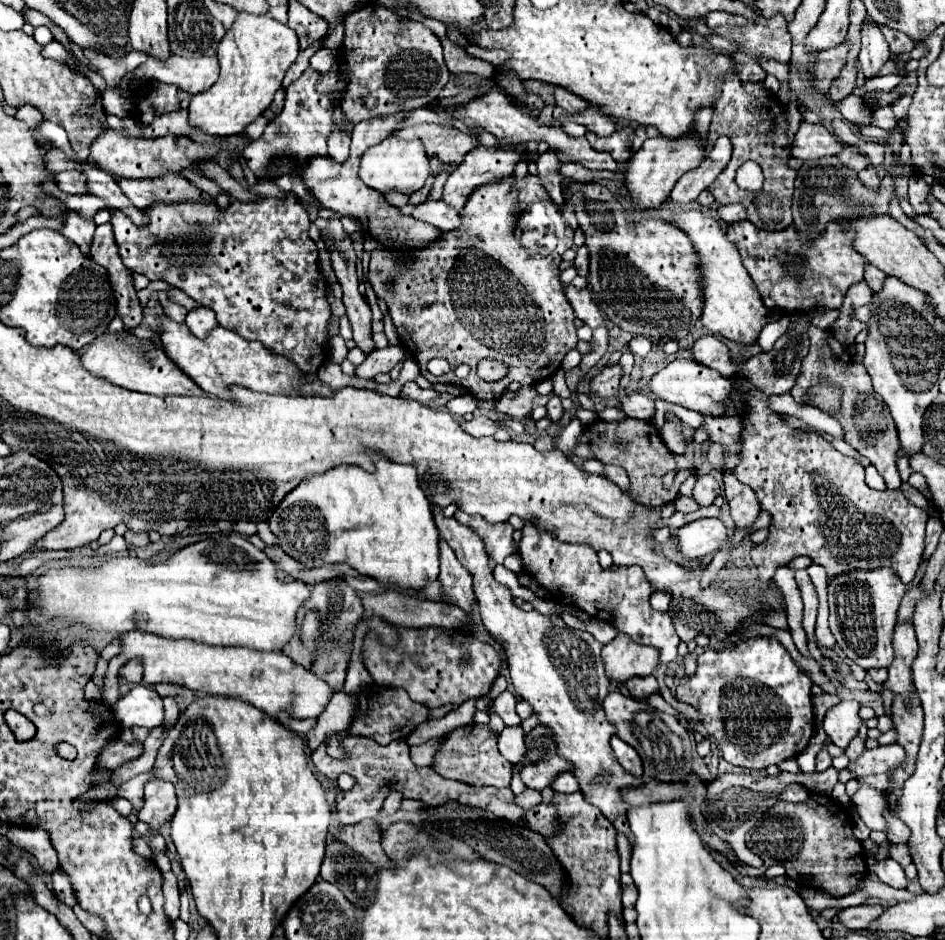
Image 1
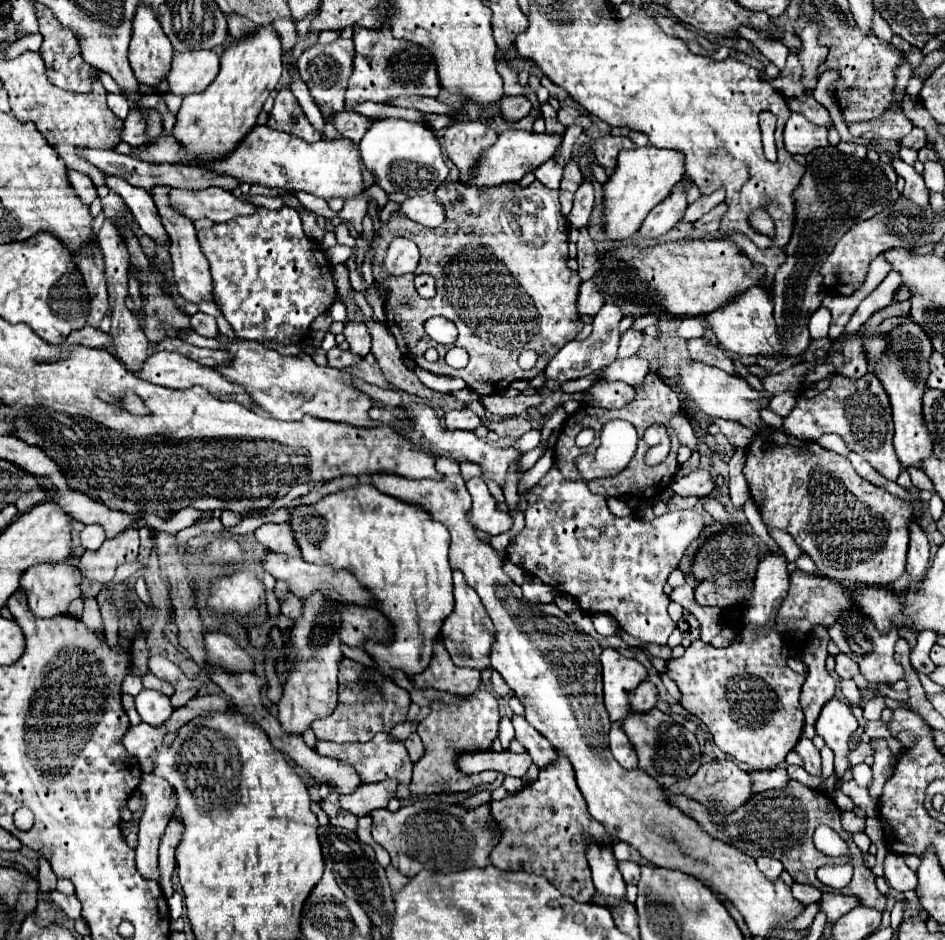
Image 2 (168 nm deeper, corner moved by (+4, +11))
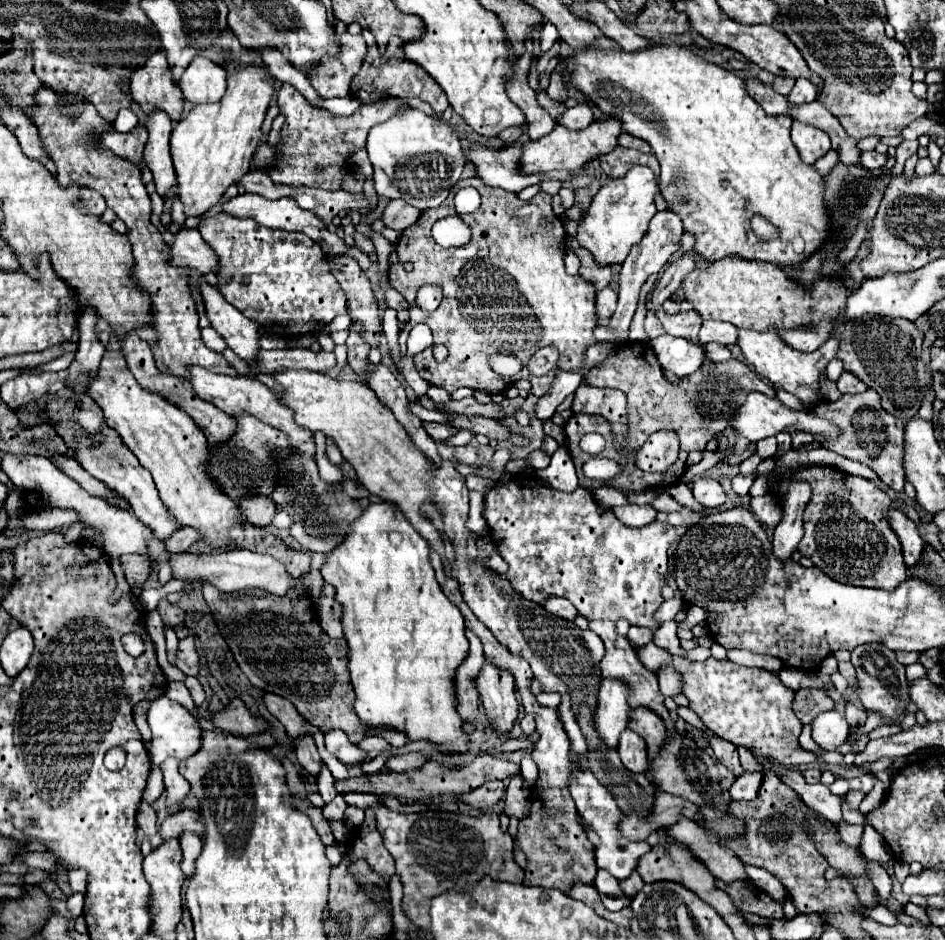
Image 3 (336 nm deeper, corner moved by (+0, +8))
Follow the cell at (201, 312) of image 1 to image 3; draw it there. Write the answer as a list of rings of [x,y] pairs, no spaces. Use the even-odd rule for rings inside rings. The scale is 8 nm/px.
[[[202,328],[202,340],[204,344],[214,350],[214,352],[222,352],[226,348],[226,342],[224,338],[214,330],[214,328]]]

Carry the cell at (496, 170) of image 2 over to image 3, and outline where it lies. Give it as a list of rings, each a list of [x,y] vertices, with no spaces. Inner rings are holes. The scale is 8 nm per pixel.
[[[606,118],[606,120],[598,120],[592,122],[588,128],[584,130],[568,130],[564,126],[556,126],[550,134],[546,134],[540,140],[530,140],[522,144],[522,158],[520,158],[520,170],[522,174],[548,174],[554,170],[576,170],[582,164],[590,162],[592,158],[606,154],[610,150],[614,150],[614,146],[618,144],[618,134],[622,132],[618,118]]]

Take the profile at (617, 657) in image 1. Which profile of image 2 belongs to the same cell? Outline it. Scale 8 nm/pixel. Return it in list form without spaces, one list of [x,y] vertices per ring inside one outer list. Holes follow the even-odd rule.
[[[614,649],[602,651],[602,667],[604,667],[604,705],[610,721],[624,721],[630,713],[630,691],[638,687],[648,671],[636,659],[626,659]]]

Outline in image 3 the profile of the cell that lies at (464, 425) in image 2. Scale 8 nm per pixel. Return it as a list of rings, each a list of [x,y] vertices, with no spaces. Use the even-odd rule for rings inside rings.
[[[426,422],[424,428],[426,428],[428,436],[432,436],[434,440],[448,440],[458,432],[458,428],[448,426],[448,424],[440,424],[440,422]]]

